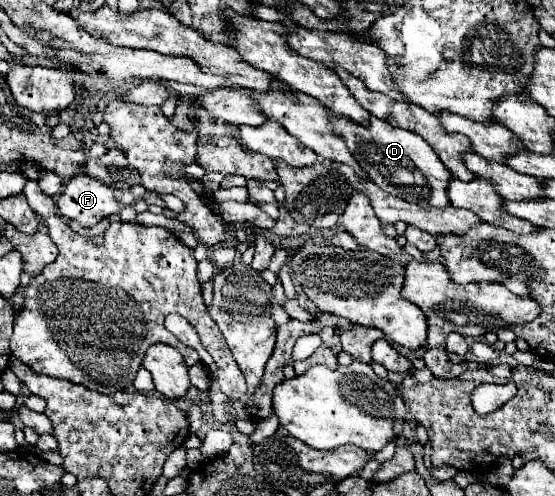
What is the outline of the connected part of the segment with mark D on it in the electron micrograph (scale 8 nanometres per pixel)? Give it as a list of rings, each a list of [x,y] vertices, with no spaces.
[[[332,116],[332,124],[334,124],[334,130],[340,136],[344,136],[344,142],[348,144],[352,156],[358,160],[358,164],[368,174],[368,178],[374,184],[378,184],[384,192],[404,198],[408,202],[420,204],[424,208],[450,206],[446,188],[452,174],[422,136],[410,130],[394,128],[374,116],[370,116],[370,124],[366,128],[338,116]]]

